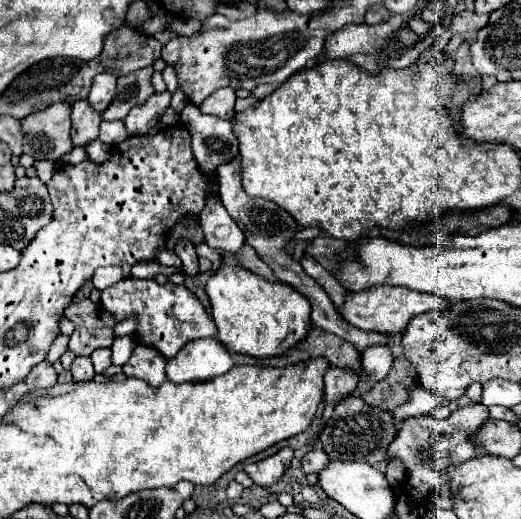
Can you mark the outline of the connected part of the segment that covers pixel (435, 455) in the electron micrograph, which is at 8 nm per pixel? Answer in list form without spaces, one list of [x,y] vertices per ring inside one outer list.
[[[472,403],[468,407],[454,411],[448,419],[436,419],[432,415],[424,415],[404,421],[402,431],[388,447],[388,457],[400,457],[404,461],[408,473],[406,491],[414,497],[416,503],[424,503],[422,499],[426,499],[432,491],[438,491],[442,485],[448,483],[446,477],[448,465],[462,463],[478,455],[476,447],[468,441],[468,435],[472,435],[488,417],[490,417],[488,407],[481,403]]]

